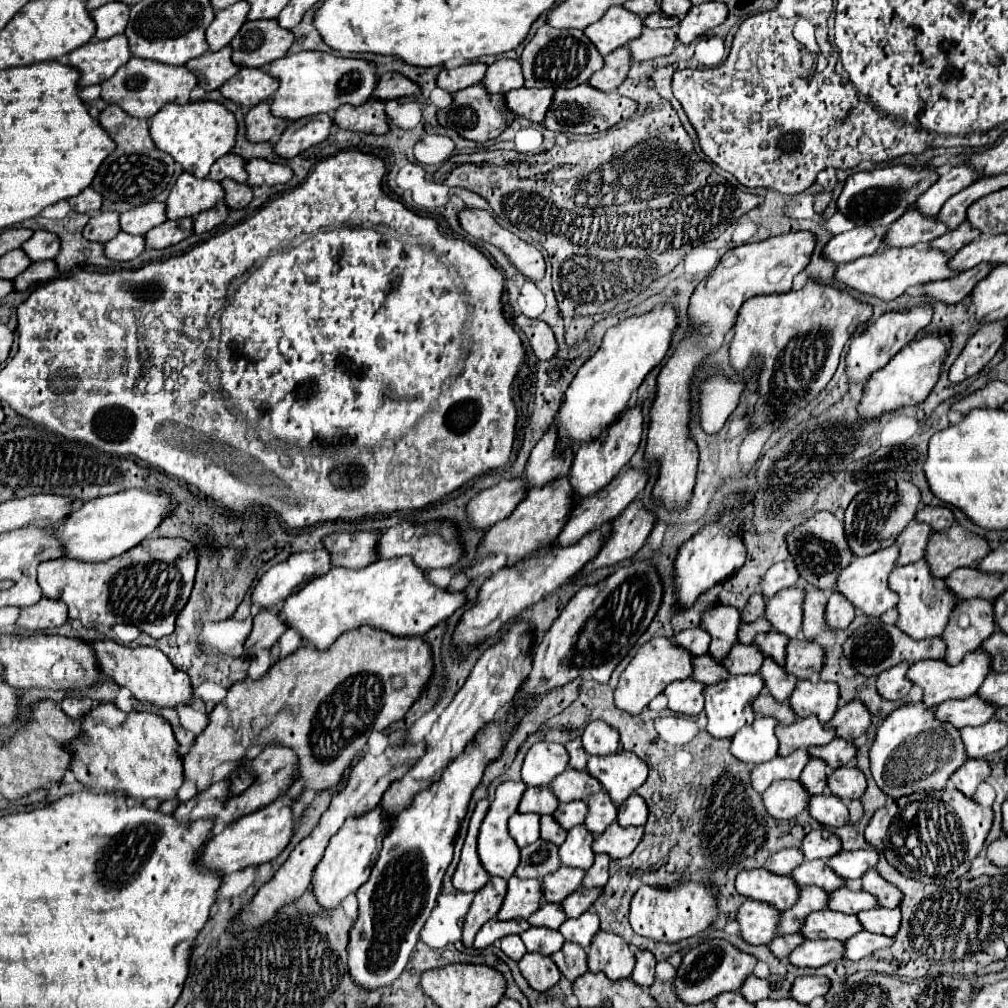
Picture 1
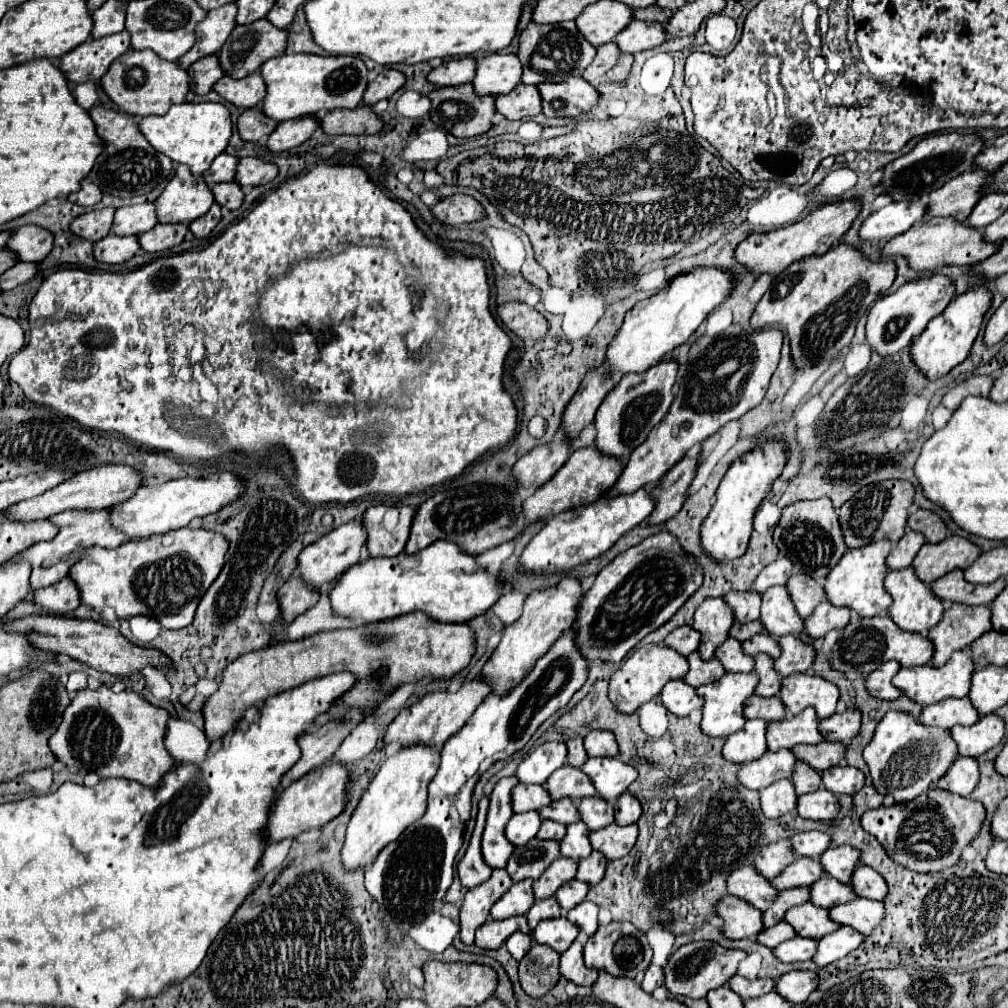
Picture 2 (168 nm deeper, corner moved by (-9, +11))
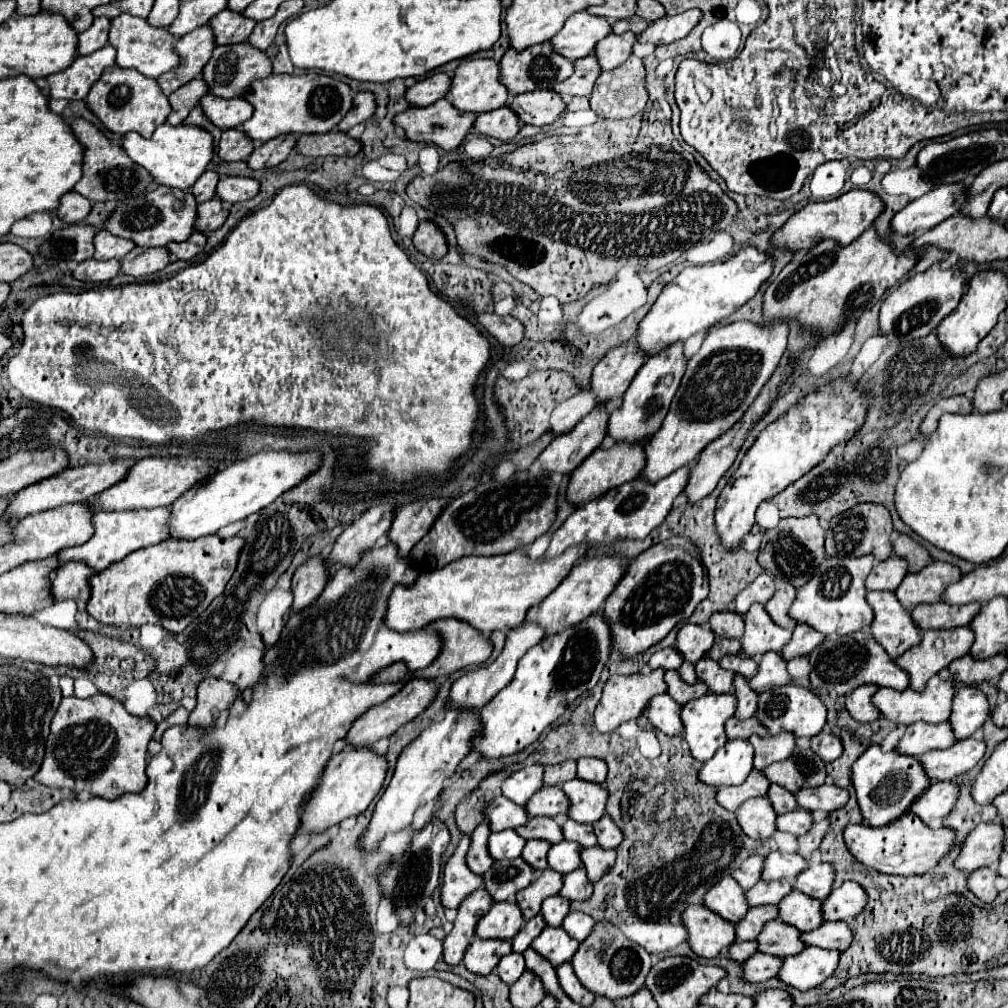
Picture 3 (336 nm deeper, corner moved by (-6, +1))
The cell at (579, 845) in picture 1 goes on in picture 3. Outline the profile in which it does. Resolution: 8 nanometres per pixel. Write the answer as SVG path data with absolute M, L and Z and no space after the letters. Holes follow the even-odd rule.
M560 841L558 845L552 845L546 855L548 867L558 871L560 875L568 875L582 865L580 851L582 851L582 847L576 845L574 841Z

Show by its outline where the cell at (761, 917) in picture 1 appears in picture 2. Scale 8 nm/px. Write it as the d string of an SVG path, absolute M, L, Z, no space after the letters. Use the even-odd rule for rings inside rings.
M735 895L723 897L717 905L717 913L725 921L723 933L729 939L755 939L755 935L763 929L763 911L743 903L743 899L735 899Z

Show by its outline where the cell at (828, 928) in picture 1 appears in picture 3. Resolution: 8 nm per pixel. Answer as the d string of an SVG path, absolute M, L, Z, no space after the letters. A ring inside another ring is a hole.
M768 921L764 929L760 931L758 951L776 955L776 957L788 957L796 955L804 949L804 943L800 941L800 931L792 929L792 925L784 925L782 921Z

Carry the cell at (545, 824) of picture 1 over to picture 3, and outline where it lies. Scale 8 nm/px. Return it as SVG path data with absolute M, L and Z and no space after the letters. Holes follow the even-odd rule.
M538 839L526 841L526 847L522 851L522 859L528 861L528 865L532 865L532 869L544 871L548 867L548 863L546 863L548 849L550 849L548 841L538 841Z

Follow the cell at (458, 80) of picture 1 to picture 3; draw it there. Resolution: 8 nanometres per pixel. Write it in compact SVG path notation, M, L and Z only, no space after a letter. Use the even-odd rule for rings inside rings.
M434 73L422 81L418 81L416 85L412 85L406 91L406 101L412 107L424 107L424 105L432 105L438 99L442 99L448 93L448 75L446 73Z

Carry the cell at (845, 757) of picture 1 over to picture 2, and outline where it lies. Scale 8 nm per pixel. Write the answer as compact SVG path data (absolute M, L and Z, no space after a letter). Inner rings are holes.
M823 741L819 745L799 745L799 747L793 747L793 753L795 753L797 759L809 763L817 771L825 771L829 767L835 767L835 765L843 763L843 751L845 749L847 747L841 745L841 743Z

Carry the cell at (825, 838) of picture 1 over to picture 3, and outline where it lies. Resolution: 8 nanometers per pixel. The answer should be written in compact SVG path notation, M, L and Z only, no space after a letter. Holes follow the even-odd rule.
M774 851L766 857L764 861L764 869L762 869L762 879L764 881L772 881L772 879L794 879L800 871L804 871L808 867L808 863L798 855L798 853L782 853L782 851Z

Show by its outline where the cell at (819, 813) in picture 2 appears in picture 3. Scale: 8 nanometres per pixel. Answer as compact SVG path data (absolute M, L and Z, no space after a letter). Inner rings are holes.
M794 809L790 813L776 817L776 829L792 833L796 837L804 835L812 827L812 815L806 809Z

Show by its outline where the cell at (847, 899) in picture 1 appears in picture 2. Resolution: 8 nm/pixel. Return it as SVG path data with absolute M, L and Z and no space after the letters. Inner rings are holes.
M829 875L821 877L811 885L811 903L815 903L817 907L831 909L839 903L849 903L851 899L857 899L855 891L851 891L851 883L839 883Z

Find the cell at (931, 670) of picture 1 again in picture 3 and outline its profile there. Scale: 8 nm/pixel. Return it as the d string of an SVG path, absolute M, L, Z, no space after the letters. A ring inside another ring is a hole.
M934 675L928 683L924 691L912 691L912 689L904 689L904 691L894 691L894 689L878 689L876 695L872 695L872 703L876 705L876 709L880 711L880 715L896 725L910 725L916 721L924 721L924 723L942 723L948 721L950 713L952 713L952 699L954 699L954 683L952 679L948 681L940 681L938 675Z

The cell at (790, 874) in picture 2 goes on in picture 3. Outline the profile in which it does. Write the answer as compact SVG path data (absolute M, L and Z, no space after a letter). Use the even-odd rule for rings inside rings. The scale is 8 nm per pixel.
M776 879L776 881L758 881L752 889L748 889L744 895L748 899L748 905L776 905L792 891L792 883L788 879Z

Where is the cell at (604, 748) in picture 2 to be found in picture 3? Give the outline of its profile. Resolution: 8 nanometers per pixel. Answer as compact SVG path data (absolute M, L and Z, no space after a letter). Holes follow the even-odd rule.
M584 757L584 759L578 759L576 763L578 763L578 779L592 781L592 783L604 783L608 767L602 759Z

